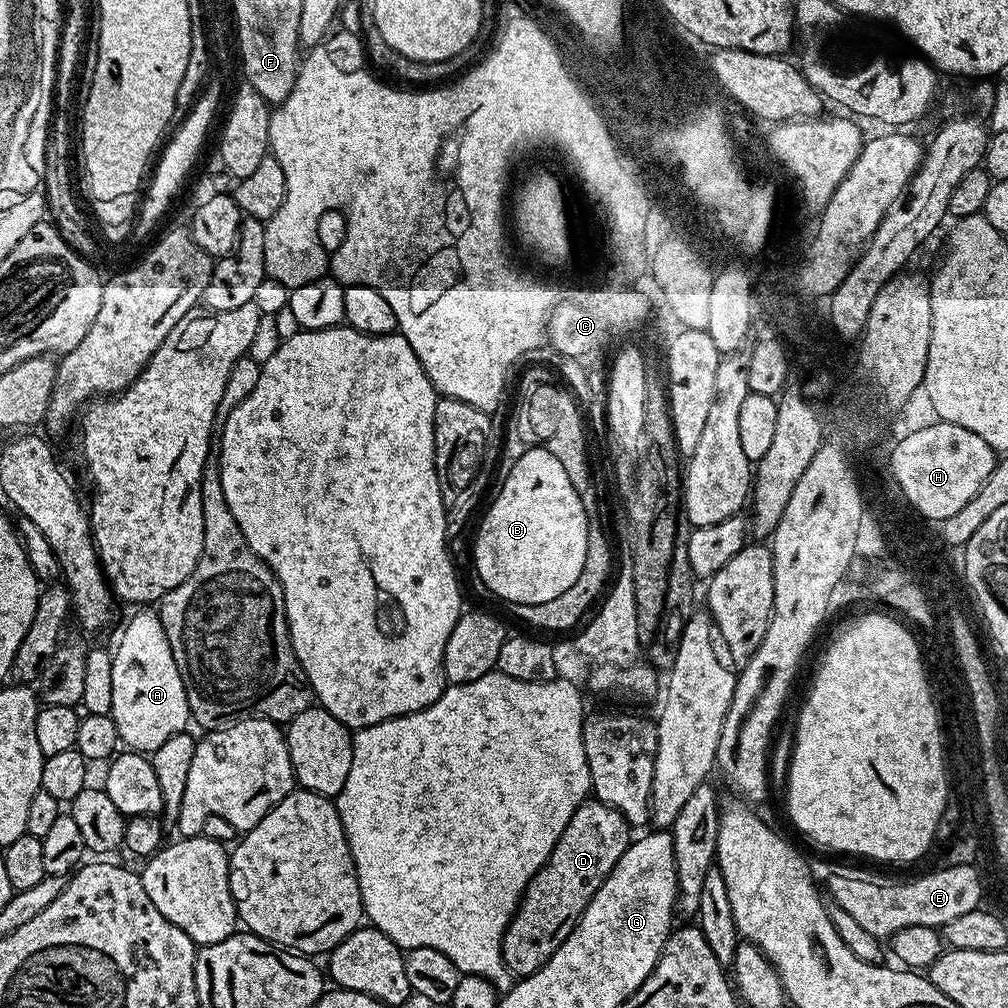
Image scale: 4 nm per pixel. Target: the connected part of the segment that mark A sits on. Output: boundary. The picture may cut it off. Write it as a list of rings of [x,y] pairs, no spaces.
[[[136,610],[128,620],[112,652],[112,693],[110,702],[112,720],[120,731],[119,743],[125,749],[151,754],[174,734],[189,727],[188,699],[178,662],[170,650],[166,630],[160,621],[159,611]]]

